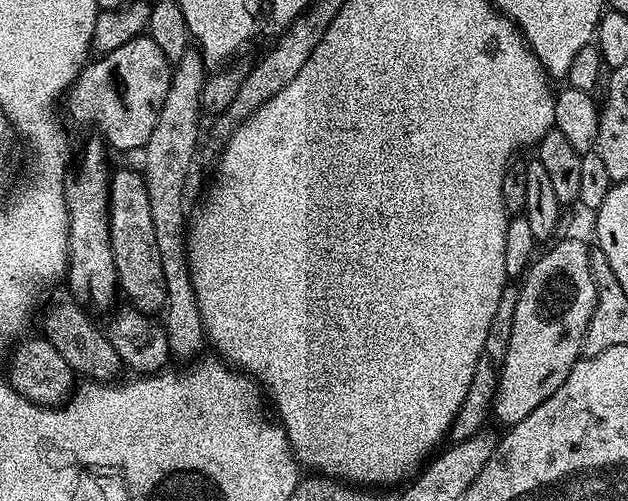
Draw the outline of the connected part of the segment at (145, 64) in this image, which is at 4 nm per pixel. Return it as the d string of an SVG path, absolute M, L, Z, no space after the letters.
M144 33L113 52L94 59L77 79L75 76L67 92L68 111L73 121L80 127L97 127L101 135L99 138L116 151L143 148L150 133L154 133L162 101L166 101L173 64L166 53L162 53L162 49L158 49L158 45L154 45L154 41Z

